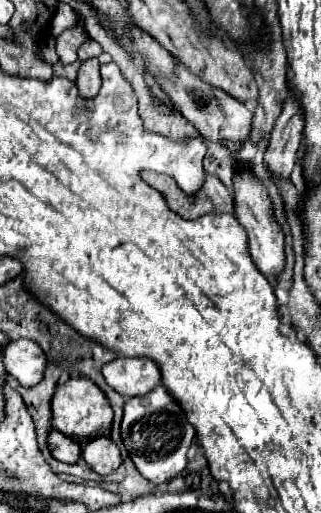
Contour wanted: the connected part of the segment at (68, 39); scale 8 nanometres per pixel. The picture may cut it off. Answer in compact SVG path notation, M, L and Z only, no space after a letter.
M81 22L75 28L59 34L55 38L55 50L57 50L59 60L63 64L73 64L77 60L77 48L79 48L79 44L83 44L83 40L87 40L87 34L85 34Z

